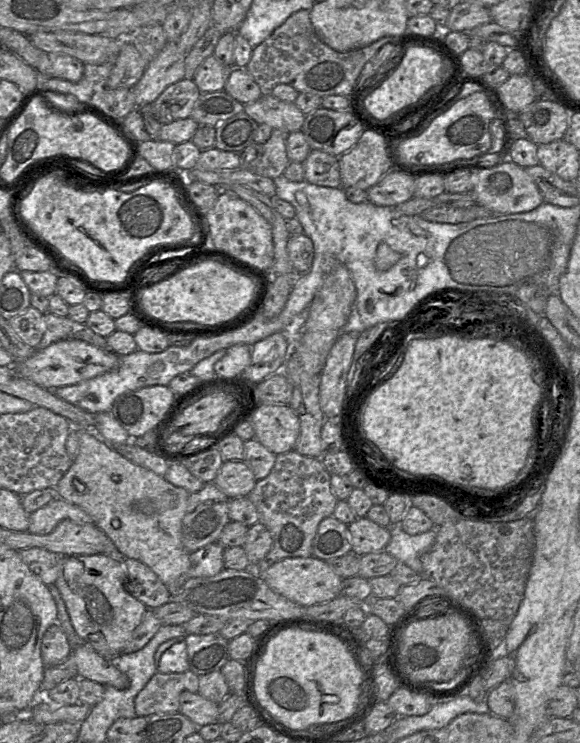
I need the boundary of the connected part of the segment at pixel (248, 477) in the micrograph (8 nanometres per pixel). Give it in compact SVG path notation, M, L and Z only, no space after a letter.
M243 460L225 461L213 483L229 498L247 497L257 479Z

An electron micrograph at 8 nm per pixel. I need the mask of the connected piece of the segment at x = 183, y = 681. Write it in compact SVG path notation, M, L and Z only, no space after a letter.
M187 670L182 673L156 672L134 700L136 716L179 712L179 696L183 691L197 693L199 676Z

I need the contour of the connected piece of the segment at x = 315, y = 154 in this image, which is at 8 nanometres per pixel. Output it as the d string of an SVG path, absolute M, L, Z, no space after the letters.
M311 149L303 162L305 180L318 186L341 187L338 158L321 150Z

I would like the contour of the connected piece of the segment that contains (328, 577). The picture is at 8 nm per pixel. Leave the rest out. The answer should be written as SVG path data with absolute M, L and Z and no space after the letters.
M314 556L285 558L271 565L259 576L271 589L303 606L322 604L338 597L341 594L343 581L332 570L327 561Z

